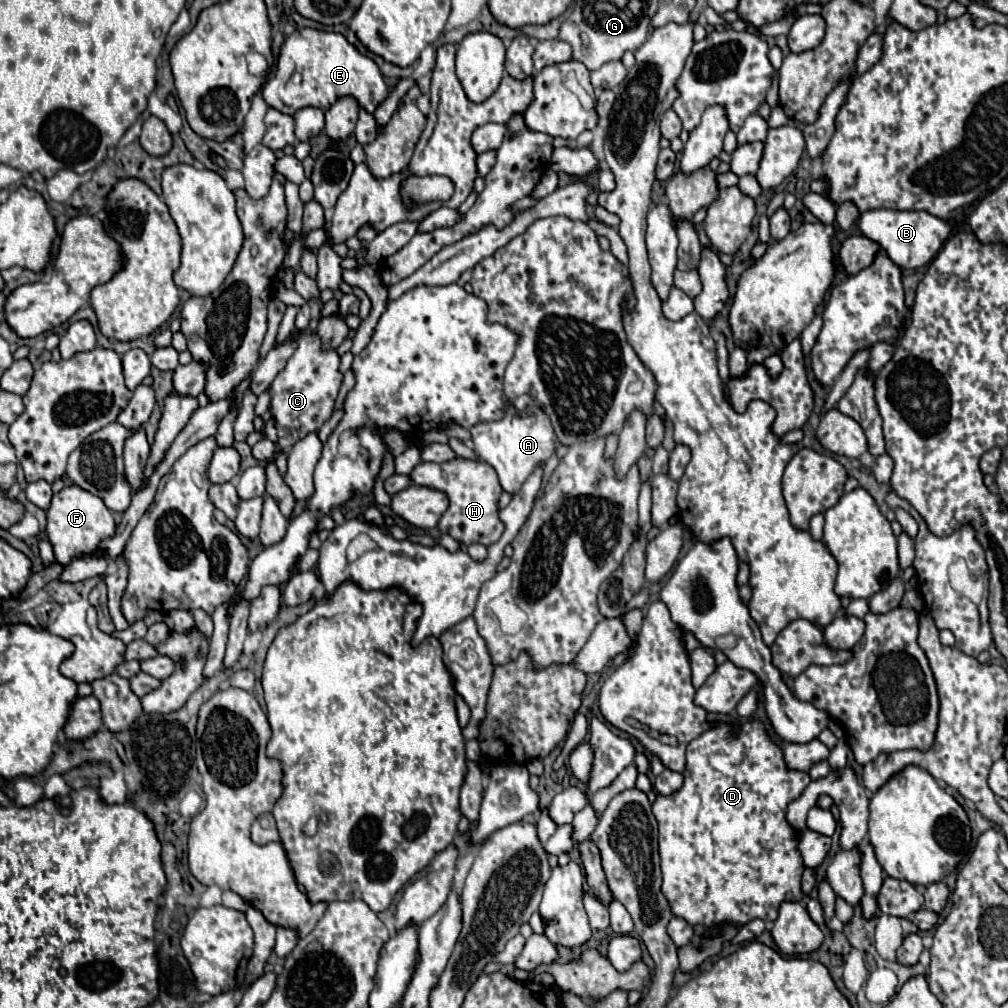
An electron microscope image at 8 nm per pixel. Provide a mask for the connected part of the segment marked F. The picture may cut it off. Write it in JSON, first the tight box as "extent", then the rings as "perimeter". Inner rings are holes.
{"extent":[46,484,116,566],"perimeter":[[[74,484],[64,486],[58,494],[52,496],[52,504],[50,504],[46,516],[48,516],[46,536],[48,536],[50,544],[54,546],[56,560],[64,566],[70,564],[78,556],[88,556],[88,554],[104,556],[106,552],[98,544],[102,540],[114,536],[114,532],[116,532],[116,522],[112,518],[112,512],[106,508],[106,504],[98,496],[94,496]]]}

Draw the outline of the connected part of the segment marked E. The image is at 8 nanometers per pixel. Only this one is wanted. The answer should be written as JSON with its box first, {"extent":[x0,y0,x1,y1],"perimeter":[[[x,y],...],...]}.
{"extent":[262,28,390,114],"perimeter":[[[302,28],[284,40],[276,74],[266,82],[262,96],[268,106],[282,114],[294,114],[306,106],[328,110],[342,96],[354,98],[360,108],[374,114],[388,98],[388,92],[390,90],[374,60],[360,54],[342,34]]]}

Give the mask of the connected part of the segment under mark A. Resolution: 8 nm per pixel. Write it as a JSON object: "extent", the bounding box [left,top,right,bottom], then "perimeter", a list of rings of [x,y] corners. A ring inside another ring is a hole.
{"extent":[470,406,556,494],"perimeter":[[[510,406],[506,416],[500,422],[480,422],[470,428],[470,434],[474,440],[474,452],[478,454],[478,458],[488,462],[496,470],[502,490],[510,494],[518,494],[524,480],[536,468],[544,466],[556,448],[552,426],[548,424],[548,416],[544,416],[540,408],[536,408],[534,414],[530,412],[518,414],[514,406]]]}

